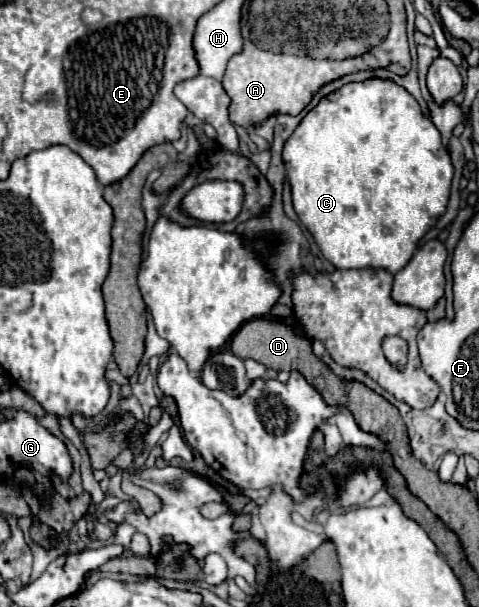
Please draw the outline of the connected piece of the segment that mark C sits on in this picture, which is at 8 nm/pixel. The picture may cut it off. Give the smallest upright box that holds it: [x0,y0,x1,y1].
[284,77,454,273]

